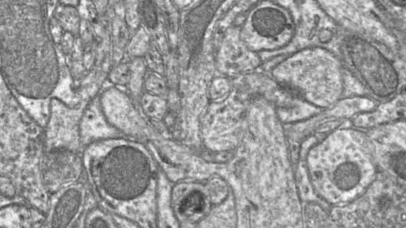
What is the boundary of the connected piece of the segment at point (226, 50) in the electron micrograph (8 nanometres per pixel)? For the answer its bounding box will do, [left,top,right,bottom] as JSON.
[216,26,262,79]

